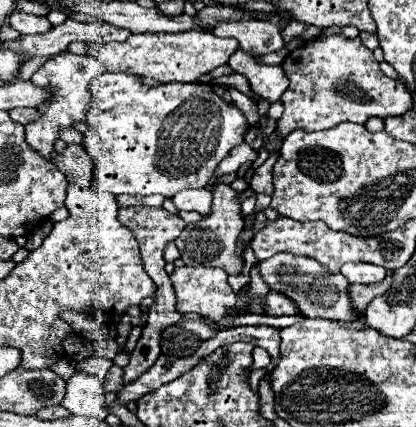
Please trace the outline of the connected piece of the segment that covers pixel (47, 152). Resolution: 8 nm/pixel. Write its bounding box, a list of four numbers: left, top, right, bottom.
[26,52,104,160]

